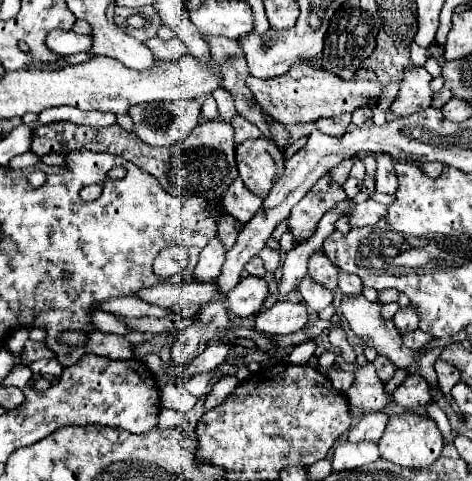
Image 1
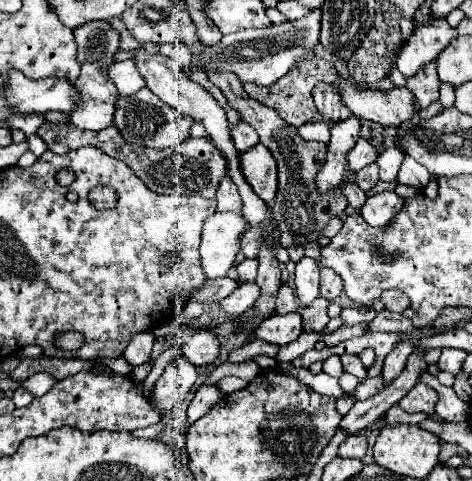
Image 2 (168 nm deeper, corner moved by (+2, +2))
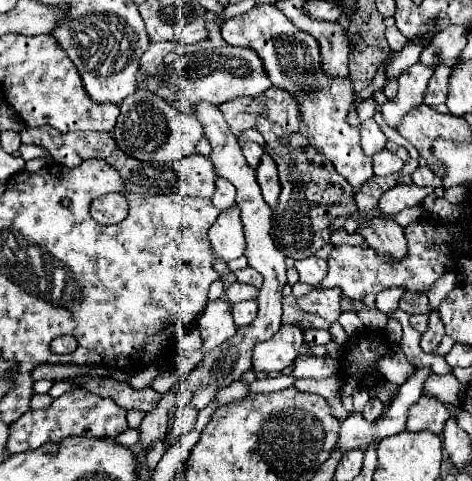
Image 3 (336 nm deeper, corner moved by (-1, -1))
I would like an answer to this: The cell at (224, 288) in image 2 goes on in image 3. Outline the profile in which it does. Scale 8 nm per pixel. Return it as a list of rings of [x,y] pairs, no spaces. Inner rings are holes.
[[[234,281],[234,285],[230,285],[230,289],[226,291],[226,299],[228,303],[238,303],[238,301],[248,301],[248,299],[256,299],[258,297],[258,289],[252,285],[244,285]]]

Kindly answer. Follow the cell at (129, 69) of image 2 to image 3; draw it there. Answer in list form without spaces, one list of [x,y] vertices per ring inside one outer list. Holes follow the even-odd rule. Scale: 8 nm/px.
[[[162,41],[150,43],[148,51],[144,53],[144,57],[140,59],[140,67],[148,73],[148,75],[156,75],[158,73],[158,65],[163,62],[164,56],[168,53],[176,53],[176,55],[184,55],[186,49],[182,43],[178,41]]]

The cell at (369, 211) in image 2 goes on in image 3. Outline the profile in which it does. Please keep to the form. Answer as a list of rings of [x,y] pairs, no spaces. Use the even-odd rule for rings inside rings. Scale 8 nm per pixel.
[[[410,183],[410,185],[396,185],[388,193],[384,193],[384,197],[380,199],[378,207],[386,215],[396,215],[402,209],[420,205],[428,193],[432,193],[430,187],[418,187],[414,183]]]

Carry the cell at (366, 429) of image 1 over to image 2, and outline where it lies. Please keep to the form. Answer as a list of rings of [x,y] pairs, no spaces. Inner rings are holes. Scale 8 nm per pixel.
[[[363,432],[347,436],[339,446],[339,456],[343,458],[363,458],[367,452],[367,436]]]

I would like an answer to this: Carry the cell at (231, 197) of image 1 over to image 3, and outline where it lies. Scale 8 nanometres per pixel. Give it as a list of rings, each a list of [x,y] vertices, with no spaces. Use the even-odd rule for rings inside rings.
[[[216,177],[216,193],[212,197],[212,203],[220,211],[224,211],[224,209],[234,205],[234,197],[236,197],[236,189],[232,189],[232,183],[224,181],[222,177]]]

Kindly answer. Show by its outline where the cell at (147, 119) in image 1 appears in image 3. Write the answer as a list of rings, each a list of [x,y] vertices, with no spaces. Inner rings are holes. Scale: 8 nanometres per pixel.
[[[136,89],[120,105],[120,117],[116,121],[112,137],[128,157],[134,157],[138,161],[168,163],[192,155],[196,151],[196,145],[202,141],[204,131],[196,117],[176,111],[170,103],[162,101],[148,89]]]

